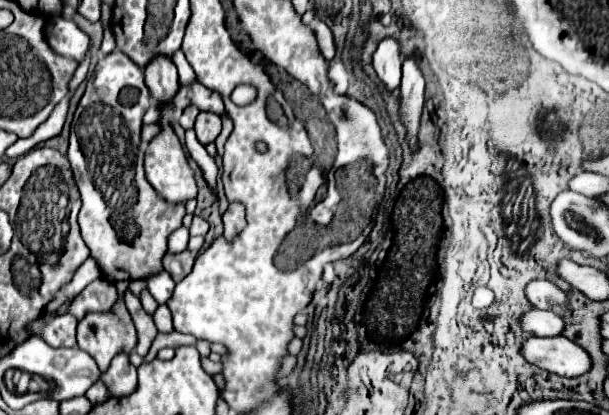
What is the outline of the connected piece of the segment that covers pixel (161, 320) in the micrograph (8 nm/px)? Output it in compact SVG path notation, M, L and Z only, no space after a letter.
M165 304L157 308L157 312L153 314L153 318L155 318L155 326L157 326L157 330L161 334L169 334L169 332L175 330L173 328L173 320L171 320L171 312L169 312L169 308Z

